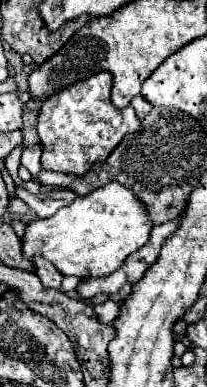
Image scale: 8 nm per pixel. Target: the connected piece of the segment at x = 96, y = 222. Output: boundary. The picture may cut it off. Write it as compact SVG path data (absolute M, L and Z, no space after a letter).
M111 181L85 197L77 195L71 205L59 209L53 217L31 221L23 237L23 255L33 259L41 253L63 275L79 279L105 277L149 241L151 229L149 213L137 195L121 183Z

